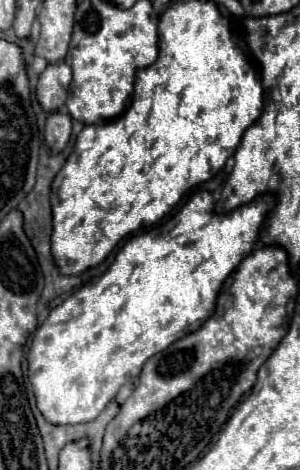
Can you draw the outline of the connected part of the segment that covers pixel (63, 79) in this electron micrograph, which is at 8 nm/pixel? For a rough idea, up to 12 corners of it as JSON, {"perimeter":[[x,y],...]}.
{"perimeter":[[66,60],[46,66],[36,84],[46,112],[64,106],[72,68]]}

